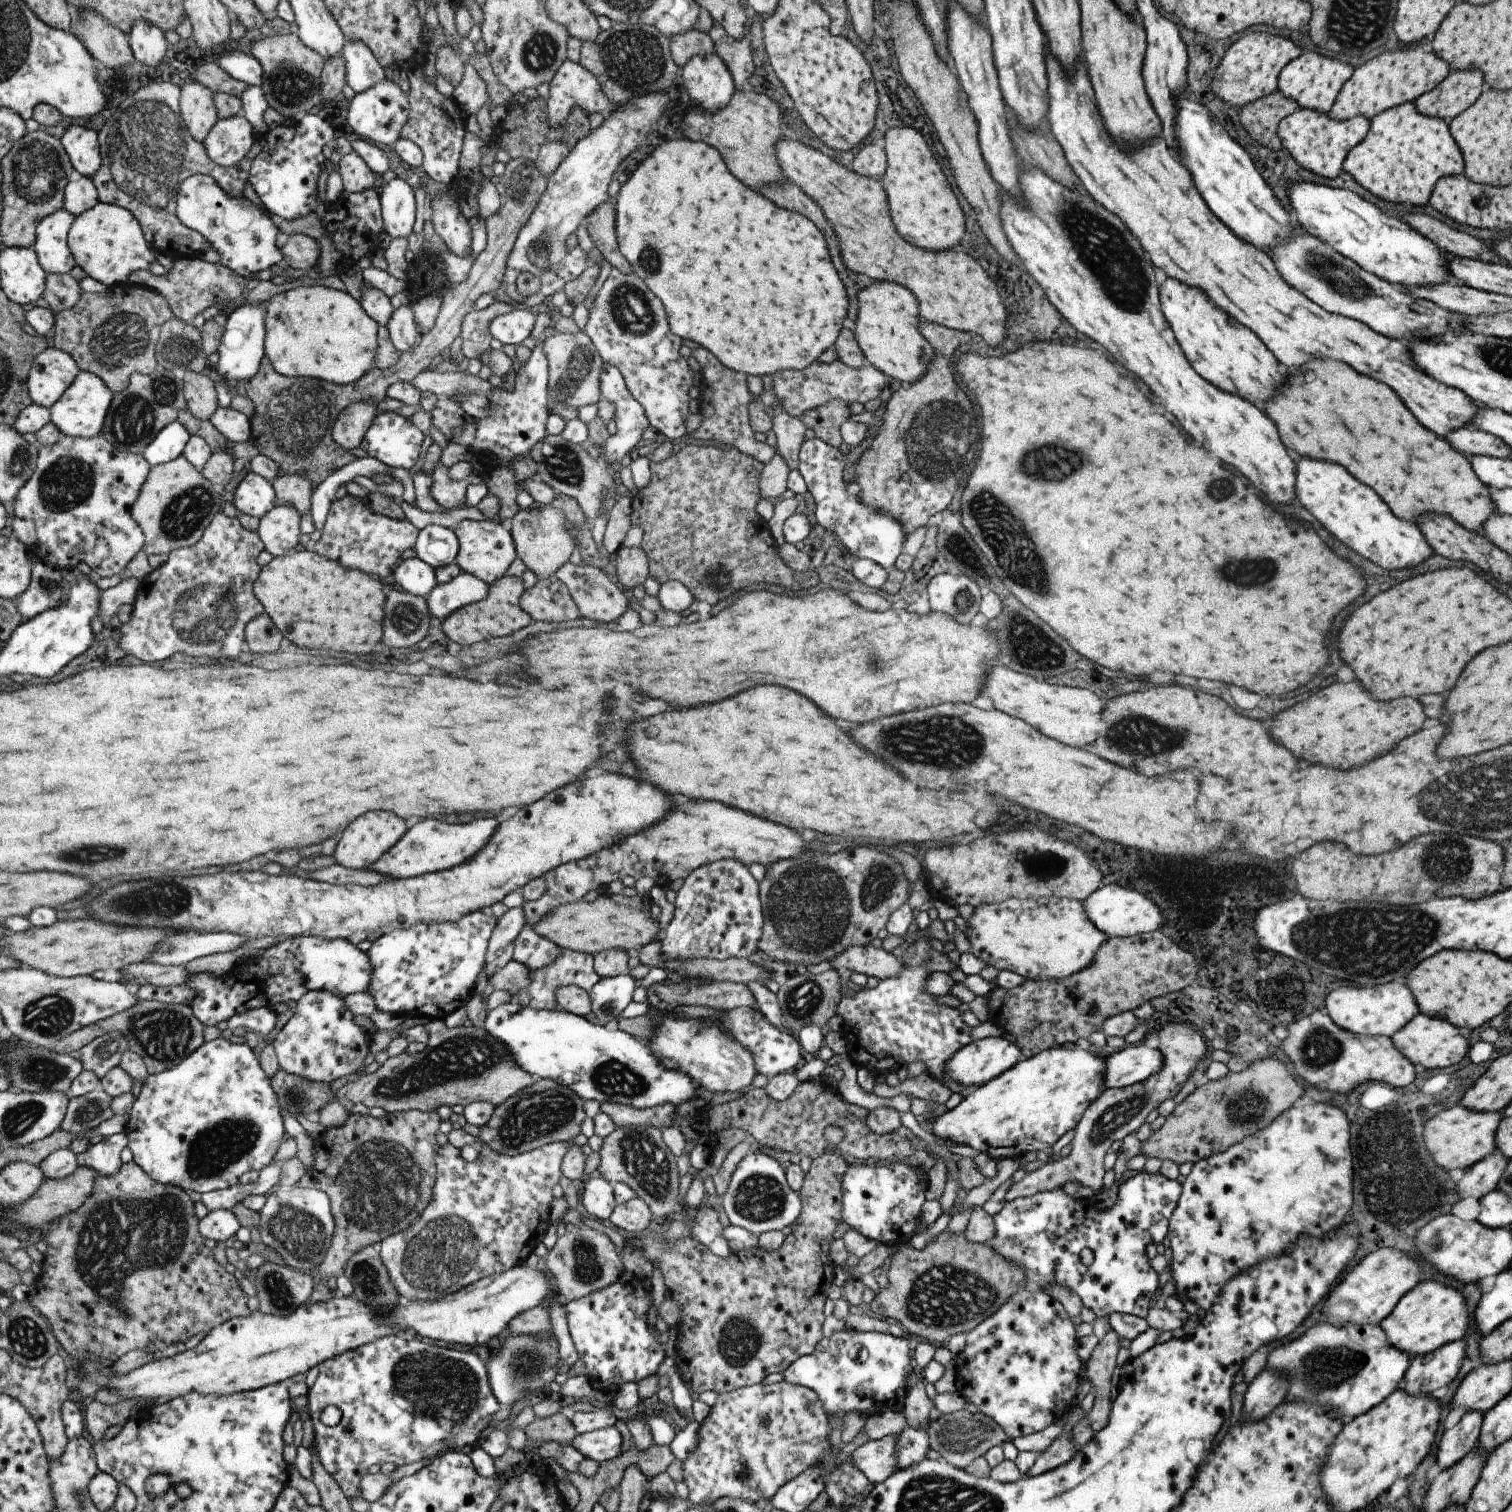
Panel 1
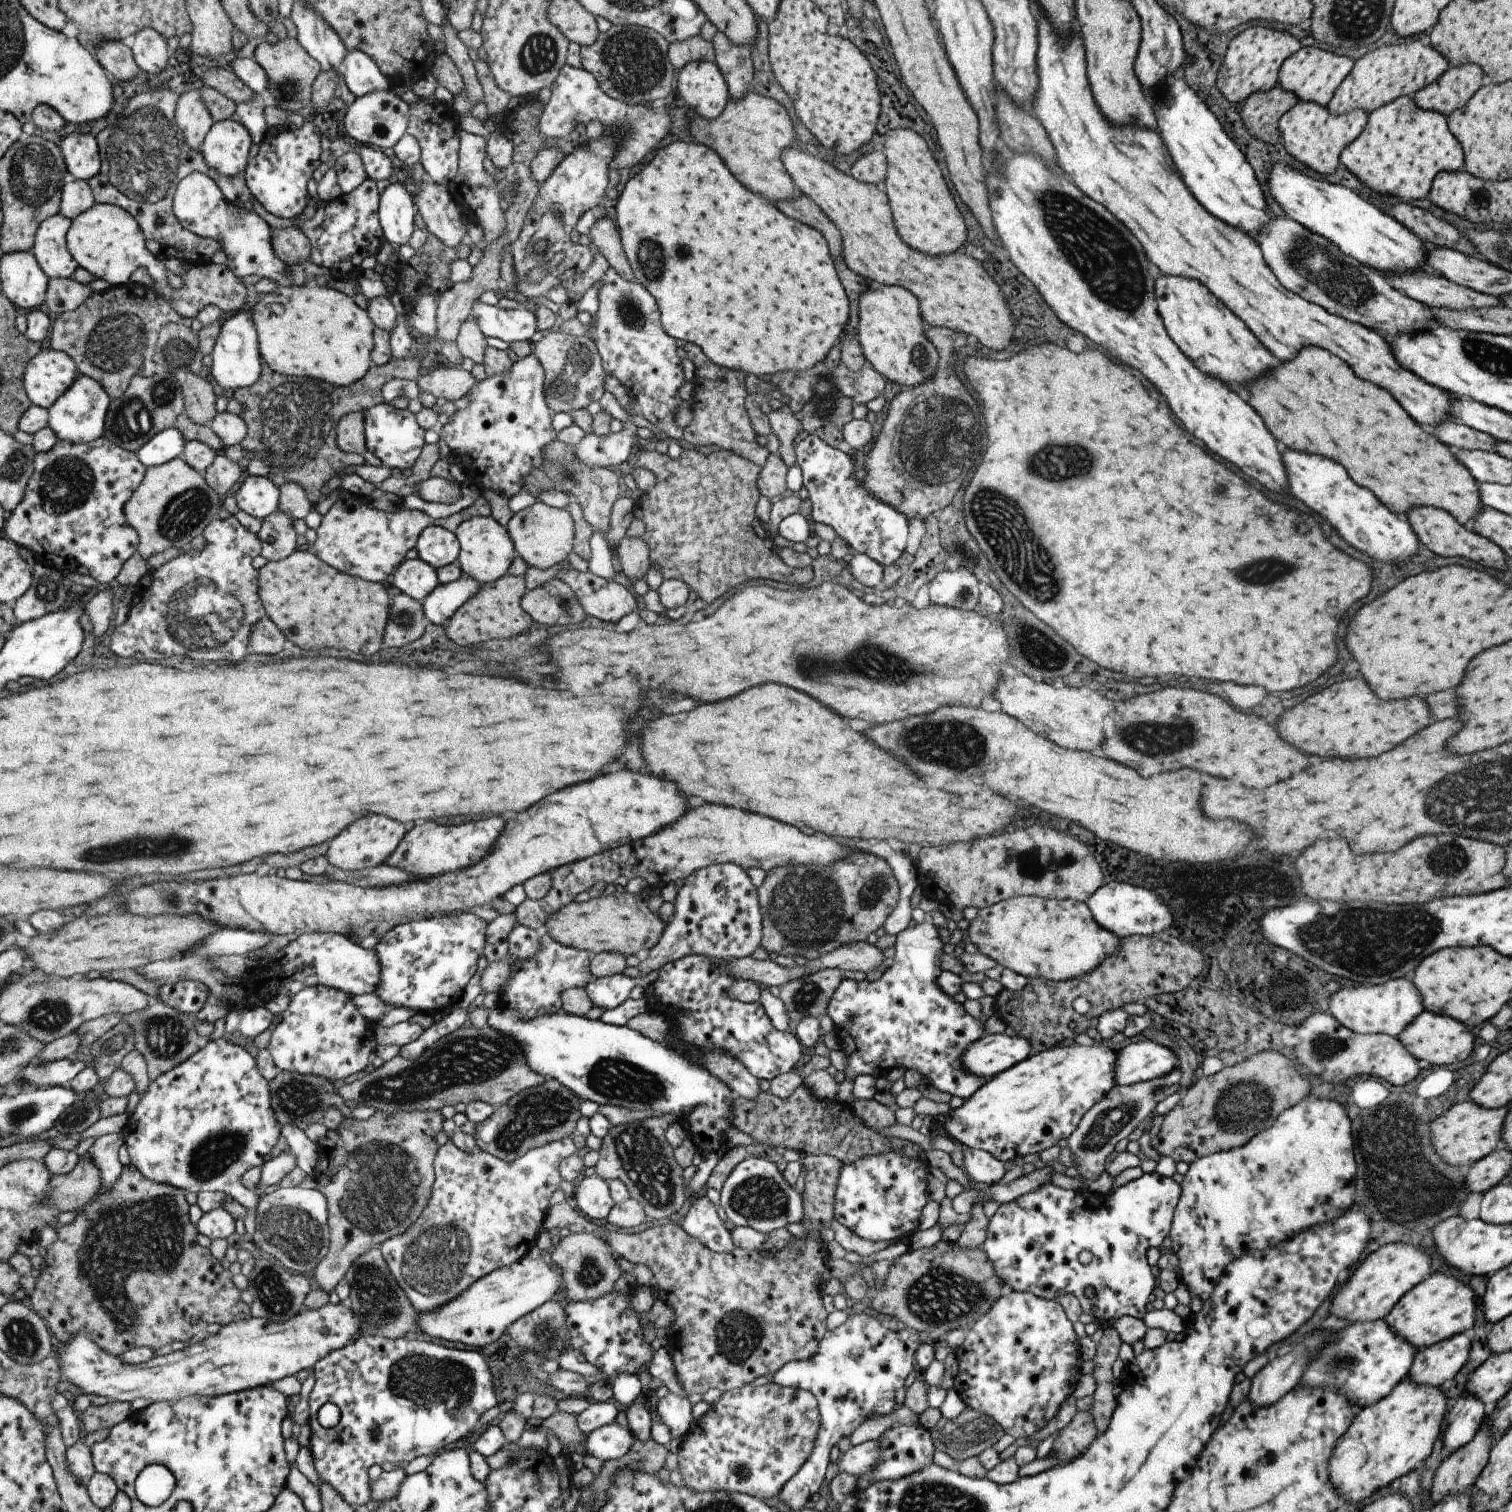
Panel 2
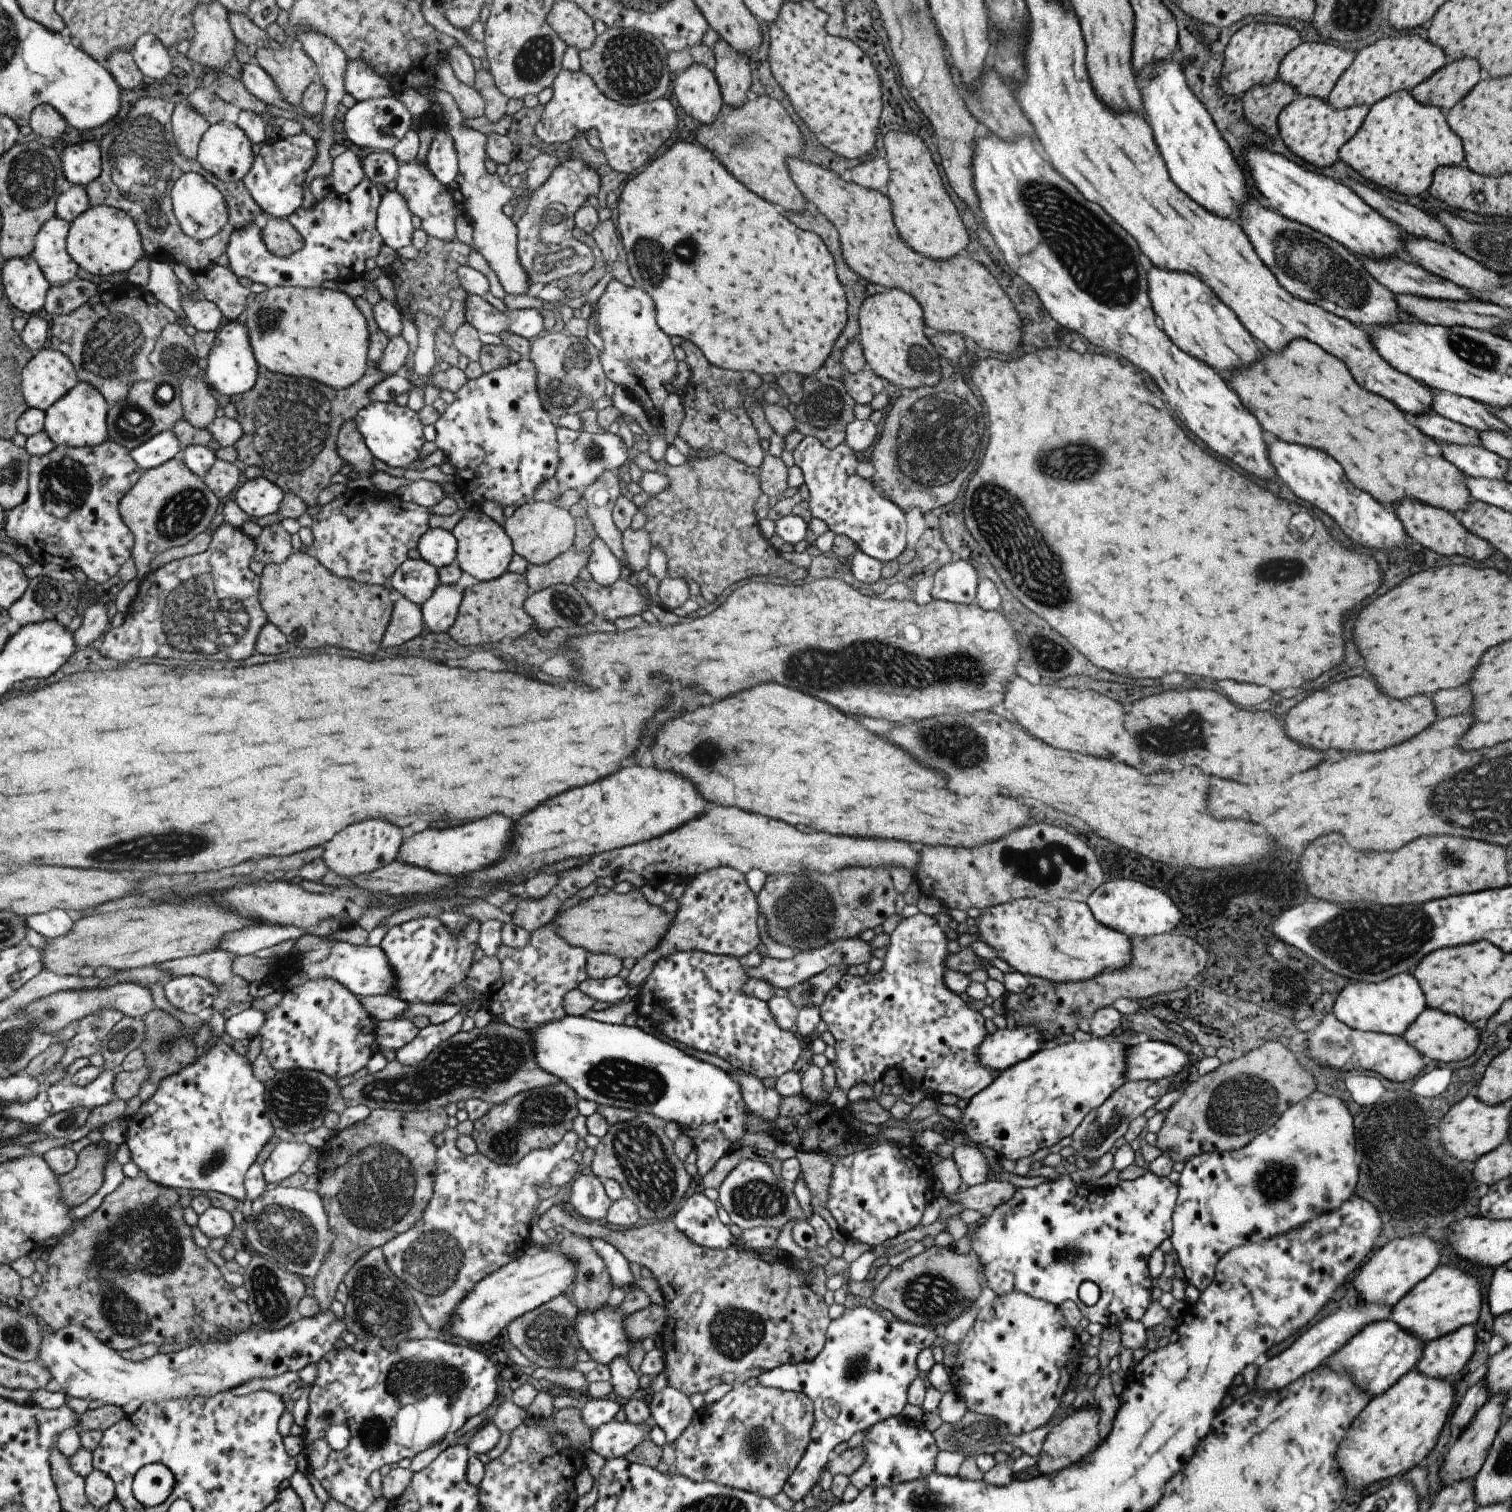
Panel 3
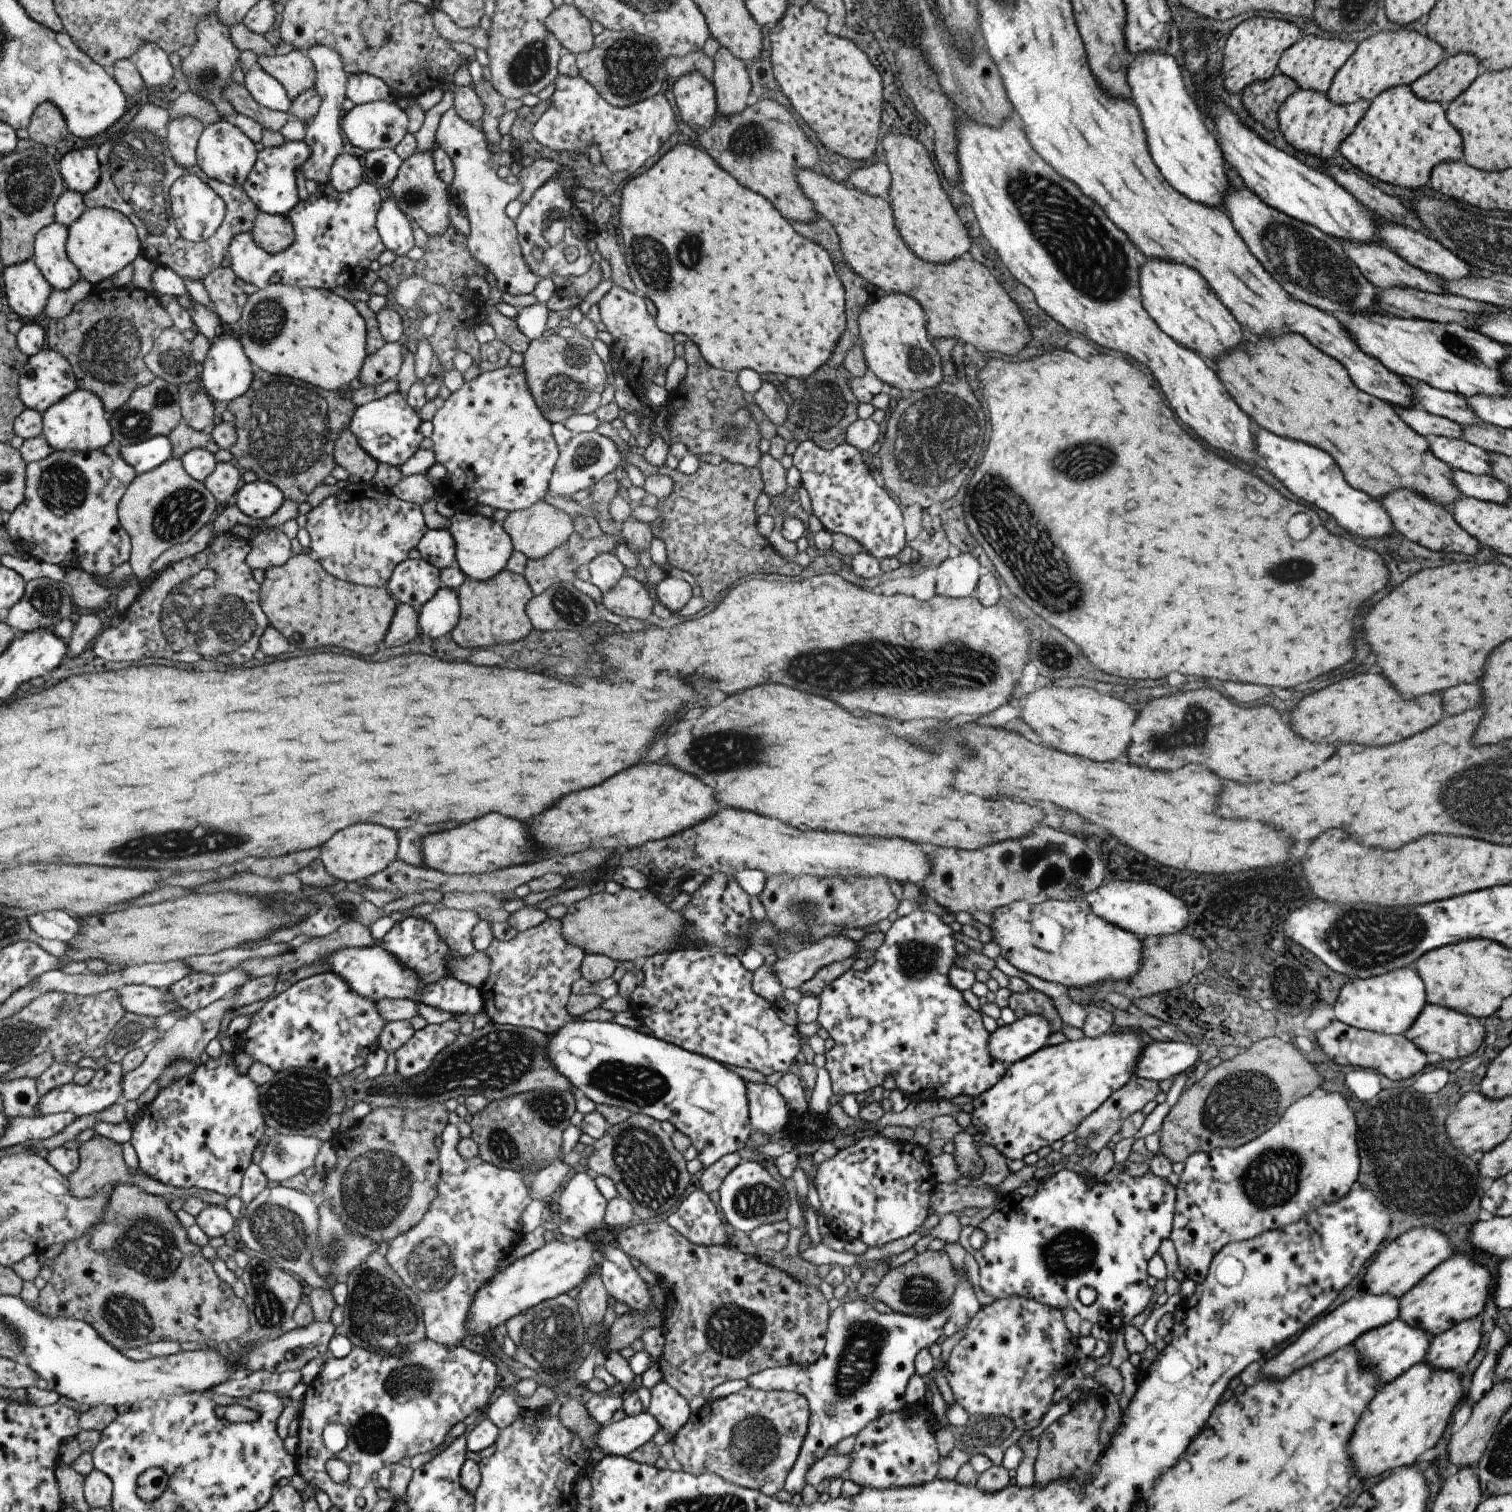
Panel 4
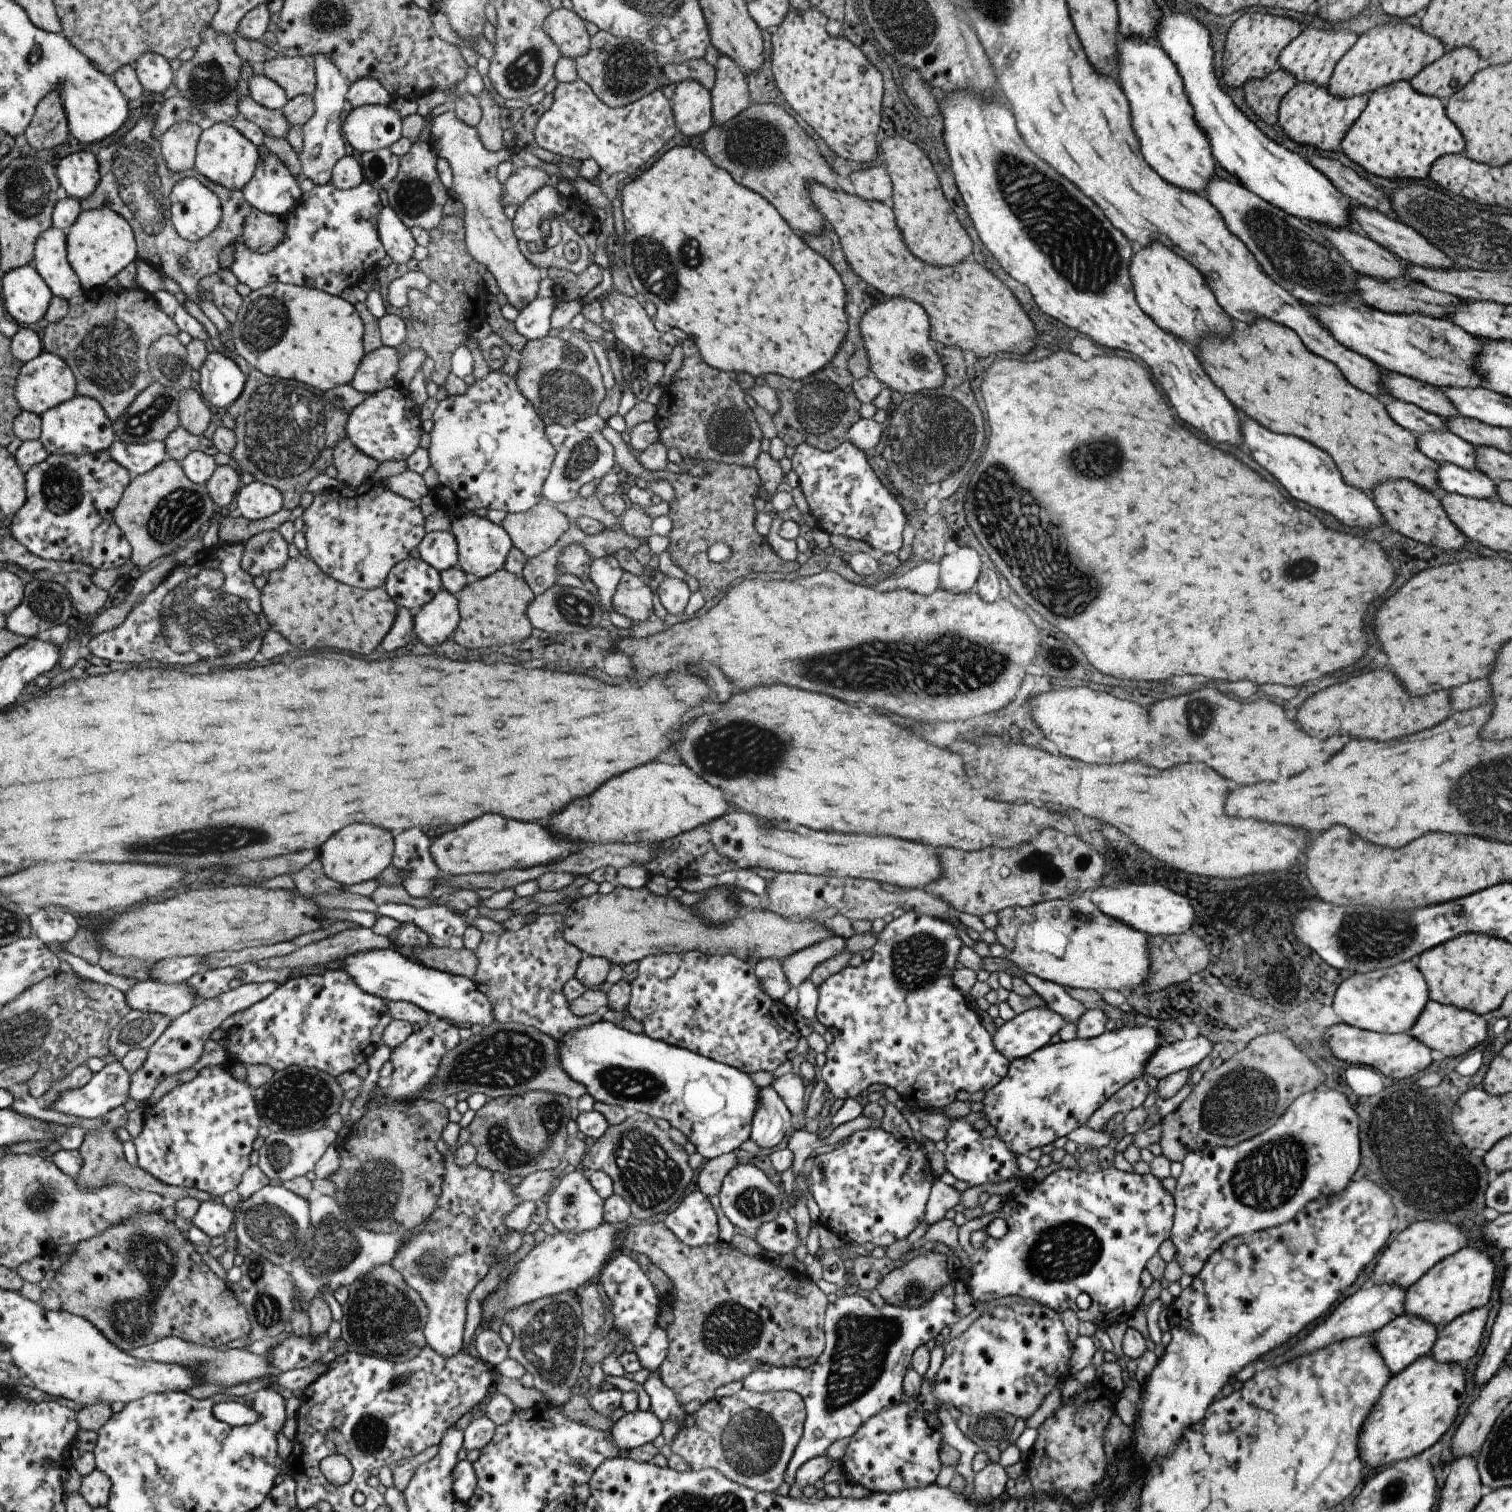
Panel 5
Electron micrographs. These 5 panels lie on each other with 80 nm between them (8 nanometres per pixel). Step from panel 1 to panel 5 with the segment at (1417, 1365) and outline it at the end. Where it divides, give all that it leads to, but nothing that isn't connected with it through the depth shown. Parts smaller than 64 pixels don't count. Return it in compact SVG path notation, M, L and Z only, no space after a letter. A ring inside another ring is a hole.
M1481 1307L1471 1309L1437 1329L1429 1352L1431 1358L1441 1364L1465 1364L1479 1348L1485 1322L1487 1309Z

